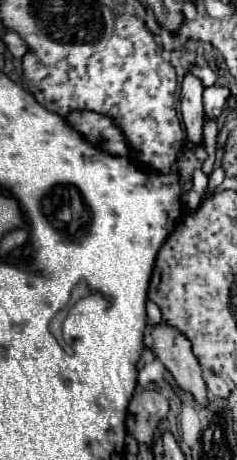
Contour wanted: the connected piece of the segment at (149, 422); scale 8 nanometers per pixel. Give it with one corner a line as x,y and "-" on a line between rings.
143,390
131,398
129,416
127,416
127,432
139,444
151,444
153,432
169,412
169,402
155,390

